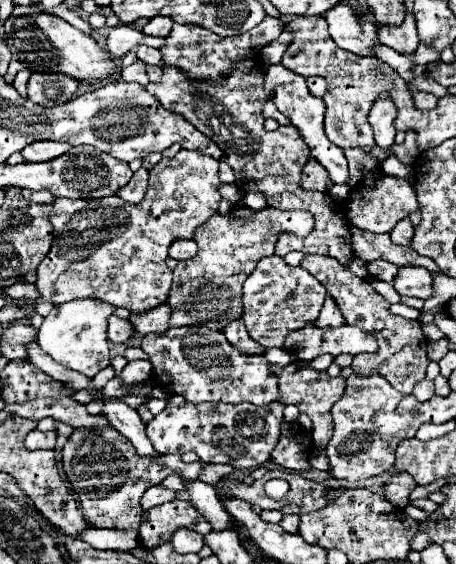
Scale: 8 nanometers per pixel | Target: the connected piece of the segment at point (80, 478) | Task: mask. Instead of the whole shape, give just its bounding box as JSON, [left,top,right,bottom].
[62,431,202,531]

